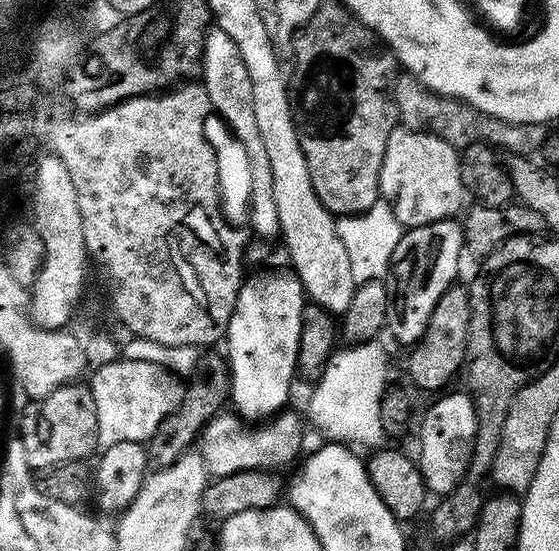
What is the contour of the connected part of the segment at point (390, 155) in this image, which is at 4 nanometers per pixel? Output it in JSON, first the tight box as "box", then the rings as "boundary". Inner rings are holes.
{"box":[380,125,466,229],"boundary":[[[403,125],[392,130],[390,141],[386,141],[386,157],[382,157],[380,193],[392,204],[404,229],[430,225],[461,214],[466,192],[460,172],[460,157],[459,150],[429,131],[412,131]]]}

